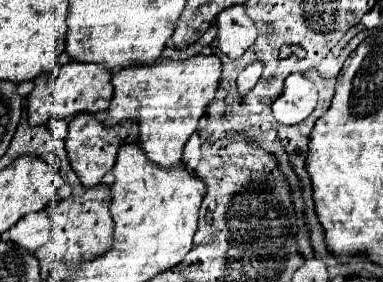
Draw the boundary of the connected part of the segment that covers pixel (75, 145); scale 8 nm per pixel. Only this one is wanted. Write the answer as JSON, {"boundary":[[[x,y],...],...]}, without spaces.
{"boundary":[[[82,112],[82,116],[74,116],[68,124],[68,136],[66,136],[66,152],[68,152],[68,160],[72,164],[72,170],[78,174],[80,182],[84,186],[96,186],[100,184],[102,176],[112,170],[112,166],[116,164],[116,154],[120,150],[122,144],[138,140],[138,124],[134,124],[134,120],[122,122],[122,124],[114,124],[114,126],[104,126],[96,116],[86,116]]]}

